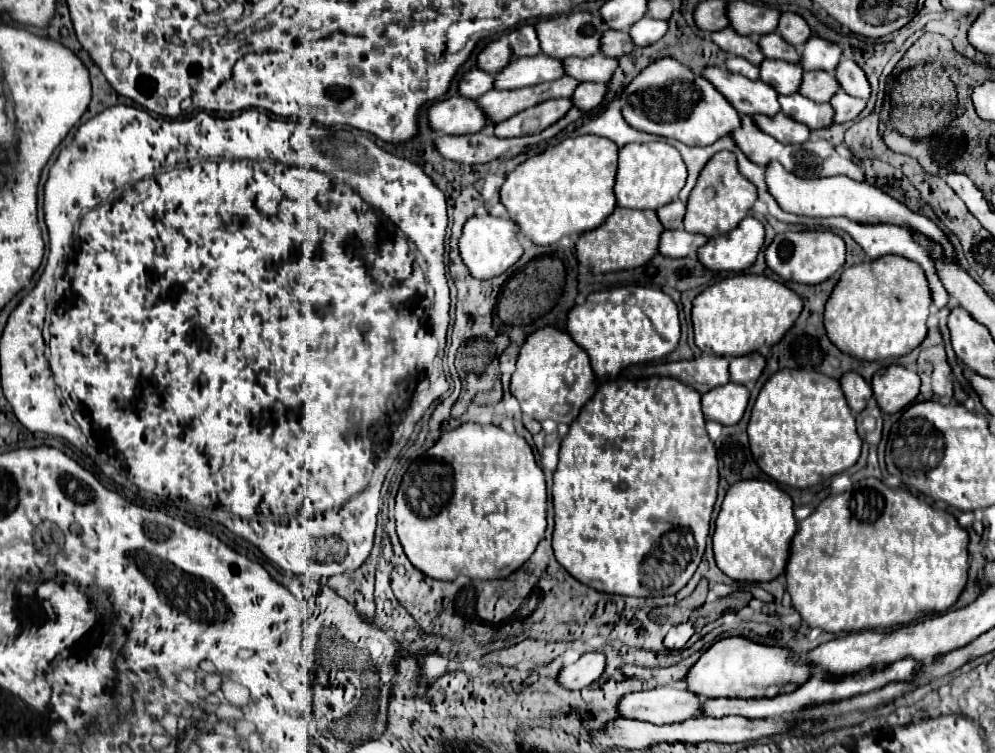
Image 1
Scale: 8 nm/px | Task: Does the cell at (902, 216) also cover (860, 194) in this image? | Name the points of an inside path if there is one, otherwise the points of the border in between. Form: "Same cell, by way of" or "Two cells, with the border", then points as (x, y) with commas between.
Same cell, by way of (881, 204)

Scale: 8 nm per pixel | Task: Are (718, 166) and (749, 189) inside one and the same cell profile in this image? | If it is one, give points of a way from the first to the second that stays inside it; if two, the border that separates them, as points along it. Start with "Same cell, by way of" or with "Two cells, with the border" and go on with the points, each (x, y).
Same cell, by way of (727, 175), (732, 184)

